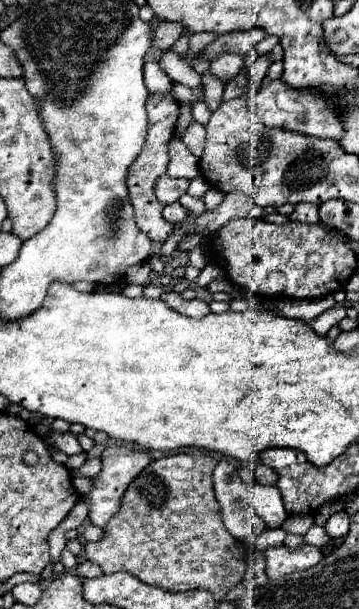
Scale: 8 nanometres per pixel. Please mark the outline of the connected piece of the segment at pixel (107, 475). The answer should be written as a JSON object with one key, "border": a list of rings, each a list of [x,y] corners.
{"border":[[[108,446],[102,456],[100,456],[100,462],[102,462],[102,470],[98,476],[92,478],[92,488],[88,492],[82,494],[82,498],[86,500],[88,504],[88,520],[94,524],[94,526],[100,526],[104,528],[108,524],[108,520],[114,516],[114,512],[118,510],[118,504],[120,504],[120,498],[122,494],[126,492],[128,484],[152,462],[152,456],[148,452],[140,452],[140,450],[132,450],[128,446]]]}

